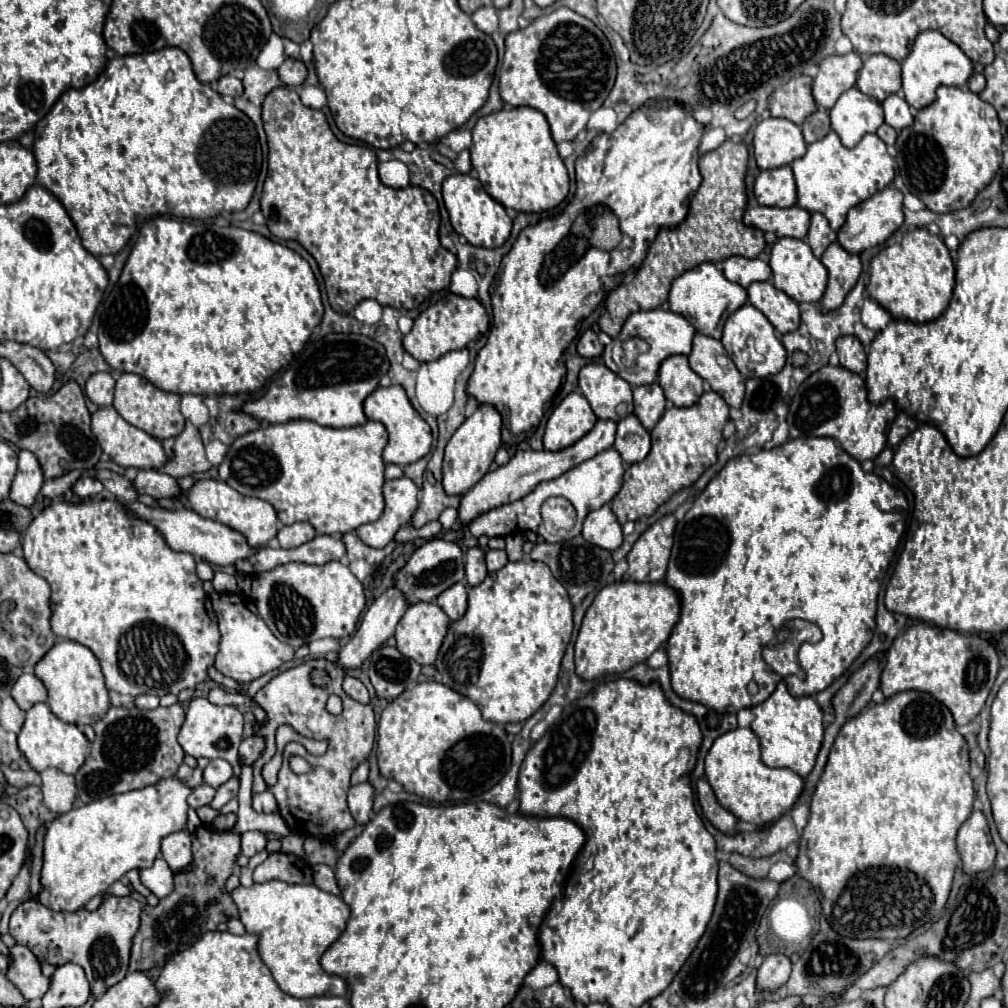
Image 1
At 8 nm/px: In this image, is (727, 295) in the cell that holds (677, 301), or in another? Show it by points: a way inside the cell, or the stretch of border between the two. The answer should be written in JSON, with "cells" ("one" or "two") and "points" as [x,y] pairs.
{"cells":"one","points":[[695,299],[716,285]]}

